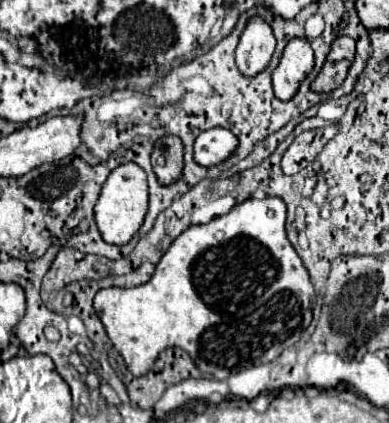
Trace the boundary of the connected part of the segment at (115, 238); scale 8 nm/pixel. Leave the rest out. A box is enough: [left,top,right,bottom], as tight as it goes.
[94,161,148,245]

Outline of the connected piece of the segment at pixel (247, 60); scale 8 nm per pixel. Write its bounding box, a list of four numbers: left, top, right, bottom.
[236,17,276,77]

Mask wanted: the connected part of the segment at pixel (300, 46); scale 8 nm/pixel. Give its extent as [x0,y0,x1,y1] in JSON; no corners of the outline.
[272,37,314,101]

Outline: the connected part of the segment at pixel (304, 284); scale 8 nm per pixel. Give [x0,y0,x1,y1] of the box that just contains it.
[94,197,314,379]

